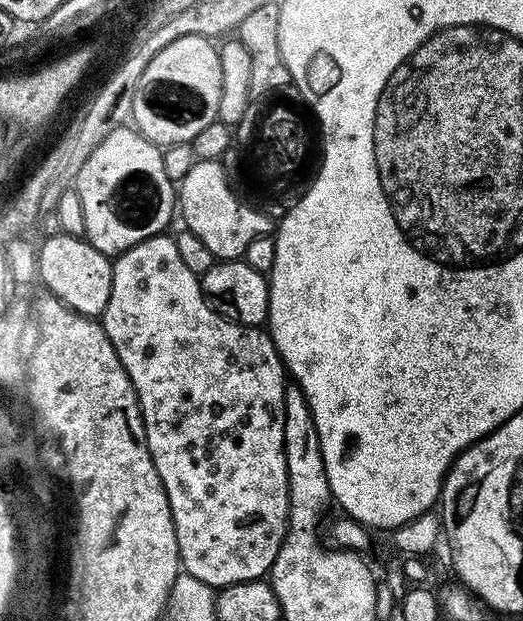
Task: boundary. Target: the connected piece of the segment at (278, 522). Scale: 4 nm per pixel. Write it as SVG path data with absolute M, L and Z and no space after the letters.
M167 233L156 234L153 238L142 240L142 244L134 244L134 248L130 248L113 261L110 300L102 315L102 325L106 336L110 336L110 344L114 344L114 352L118 352L118 360L122 360L122 368L126 368L126 376L130 376L130 384L134 384L140 415L144 421L148 451L154 460L154 468L162 480L162 488L170 504L182 570L213 588L263 579L271 571L278 556L278 548L282 548L282 540L288 531L288 473L284 455L286 371L284 362L272 342L271 334L267 329L258 326L243 326L232 322L229 318L221 316L217 310L213 310L204 297L200 278L194 272L190 272L190 268L186 268L182 256L178 253L175 237Z

